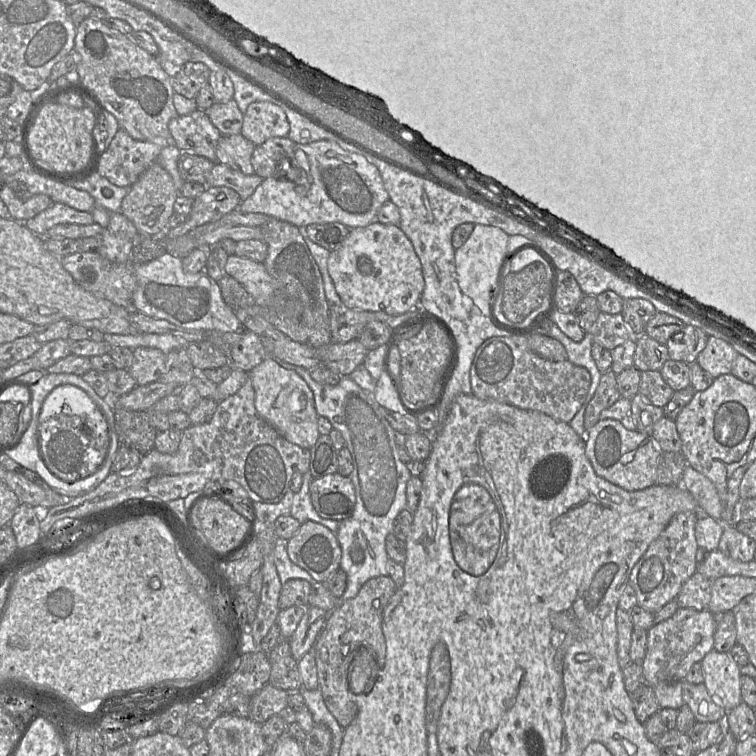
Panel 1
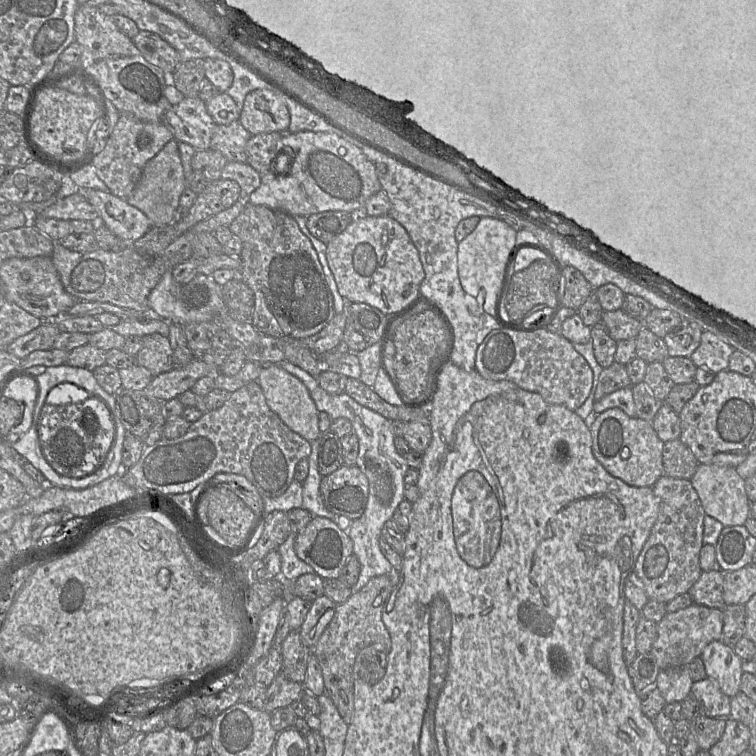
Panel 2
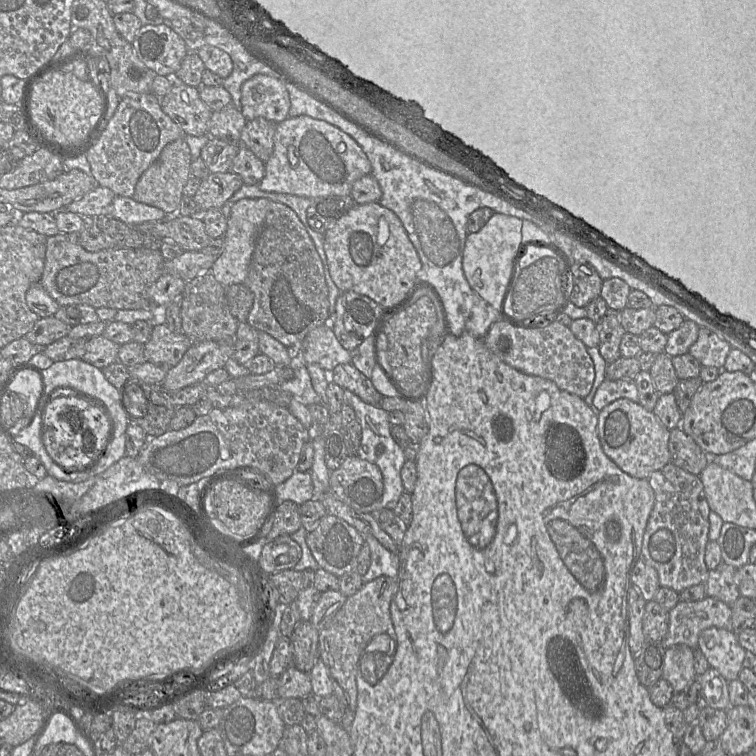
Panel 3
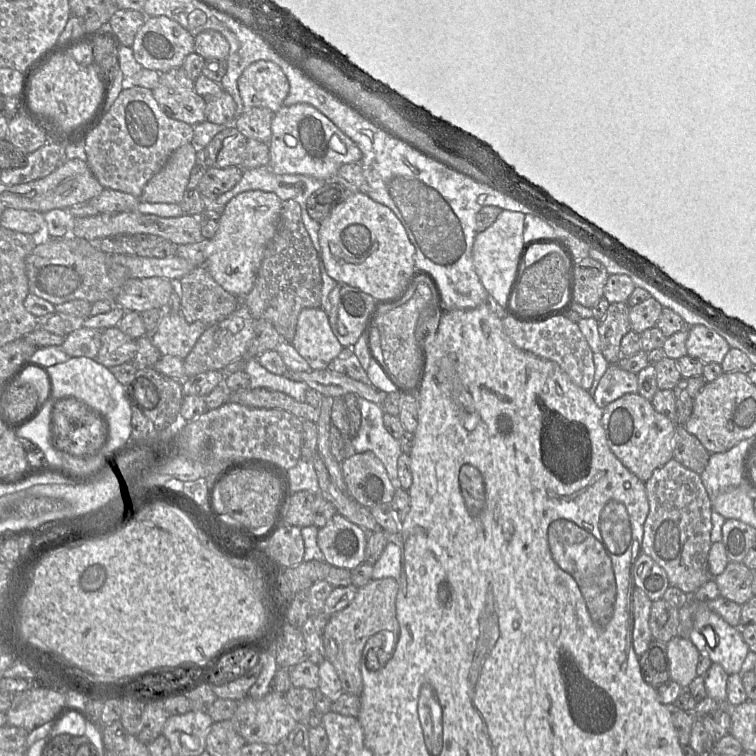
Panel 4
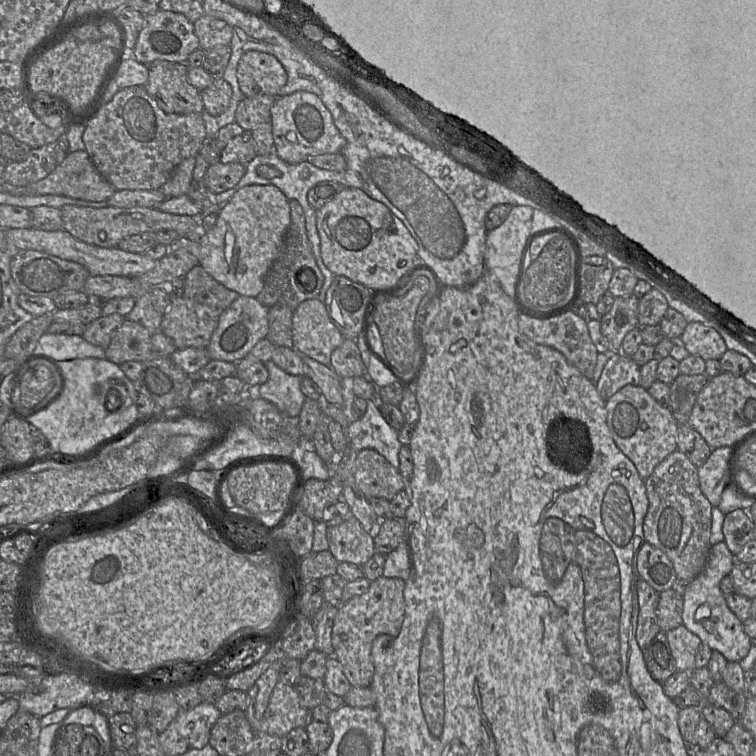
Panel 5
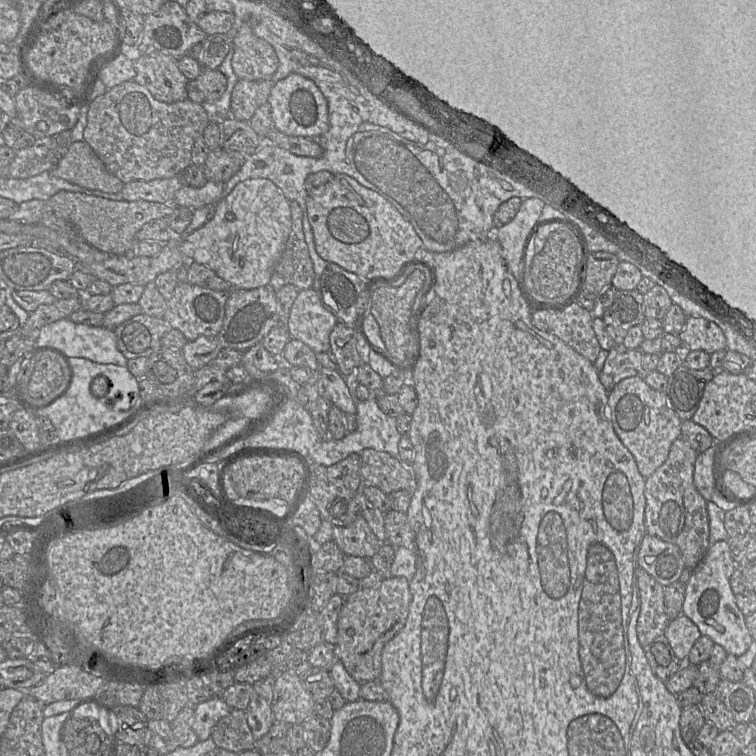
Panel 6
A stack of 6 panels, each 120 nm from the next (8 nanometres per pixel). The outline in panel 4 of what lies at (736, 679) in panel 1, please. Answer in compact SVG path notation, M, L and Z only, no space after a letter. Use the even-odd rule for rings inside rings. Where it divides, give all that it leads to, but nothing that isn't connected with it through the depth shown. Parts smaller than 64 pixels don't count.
M695 601L695 616L689 639L700 653L706 653L713 663L720 664L728 675L740 673L743 662L750 651L741 629L728 624L722 617L709 609L706 601Z

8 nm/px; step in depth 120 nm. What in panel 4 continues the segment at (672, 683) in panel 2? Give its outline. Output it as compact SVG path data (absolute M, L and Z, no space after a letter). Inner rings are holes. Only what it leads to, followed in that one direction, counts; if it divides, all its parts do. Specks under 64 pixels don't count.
M678 635L667 643L670 661L670 679L687 689L698 675L696 671L700 652L687 637Z

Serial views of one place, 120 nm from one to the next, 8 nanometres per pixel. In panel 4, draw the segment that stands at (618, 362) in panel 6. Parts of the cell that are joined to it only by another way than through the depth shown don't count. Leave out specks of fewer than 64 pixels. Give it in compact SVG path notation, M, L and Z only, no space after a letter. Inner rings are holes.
M610 364L601 377L593 395L594 401L601 409L625 394L638 392L637 374Z

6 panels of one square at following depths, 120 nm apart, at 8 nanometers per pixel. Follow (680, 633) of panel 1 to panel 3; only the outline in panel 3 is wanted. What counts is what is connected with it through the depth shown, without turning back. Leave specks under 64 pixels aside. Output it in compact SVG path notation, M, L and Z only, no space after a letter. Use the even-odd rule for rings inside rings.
M706 597L698 602L679 602L669 612L669 628L664 647L688 646L697 650L700 634L707 628L730 629L731 607Z

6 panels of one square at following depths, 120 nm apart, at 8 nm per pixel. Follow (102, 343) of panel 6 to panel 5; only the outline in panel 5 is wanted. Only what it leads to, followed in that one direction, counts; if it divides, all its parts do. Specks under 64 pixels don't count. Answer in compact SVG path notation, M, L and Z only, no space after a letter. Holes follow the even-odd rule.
M45 332L33 352L52 364L83 358L105 359L105 349L87 342L82 335L51 334Z

